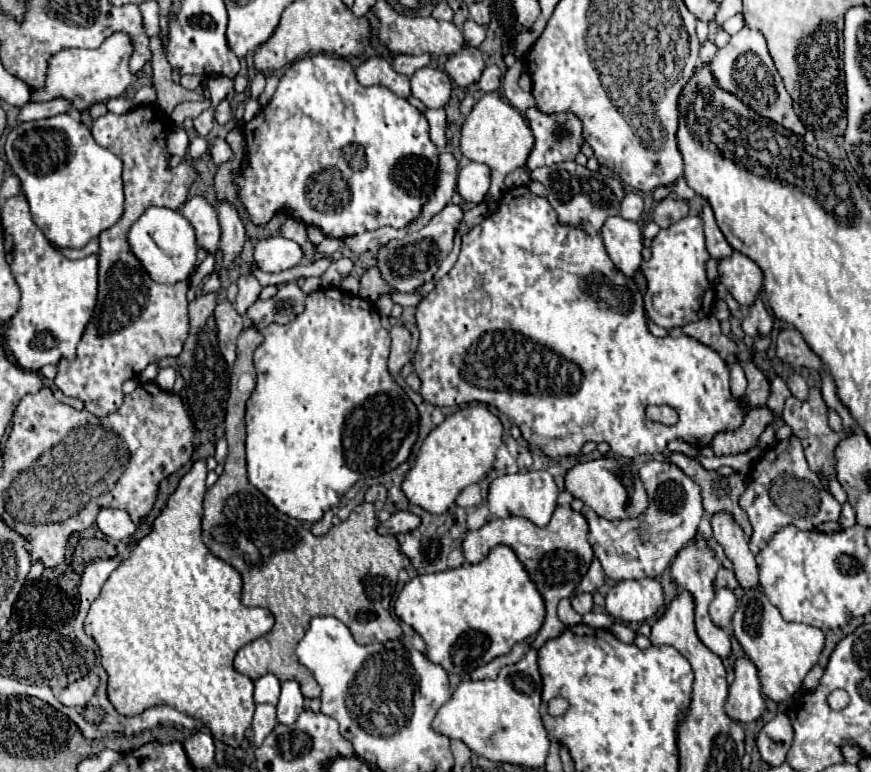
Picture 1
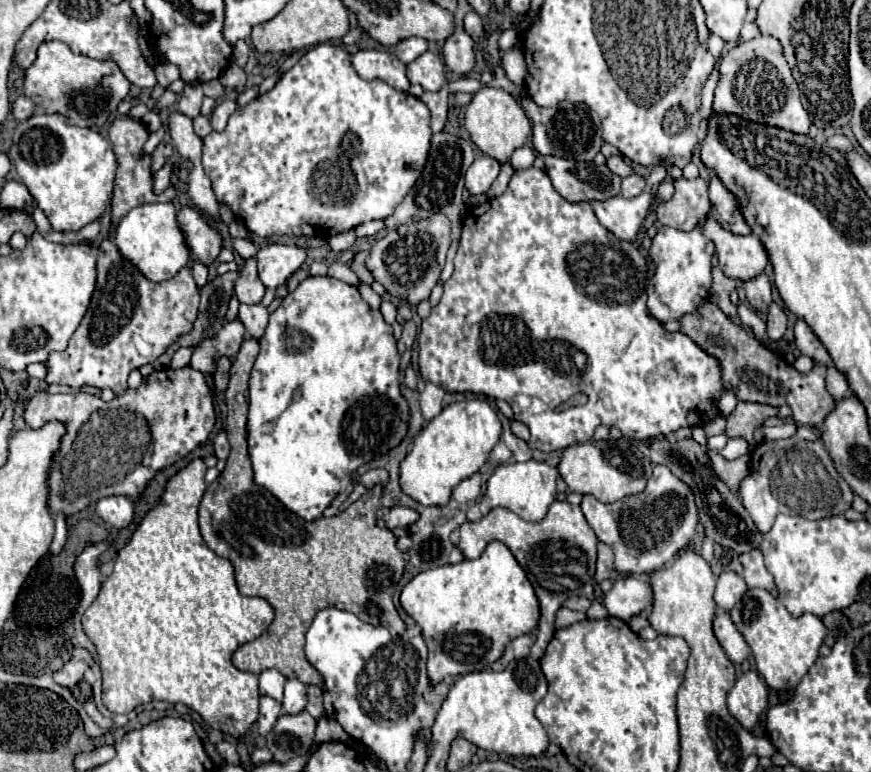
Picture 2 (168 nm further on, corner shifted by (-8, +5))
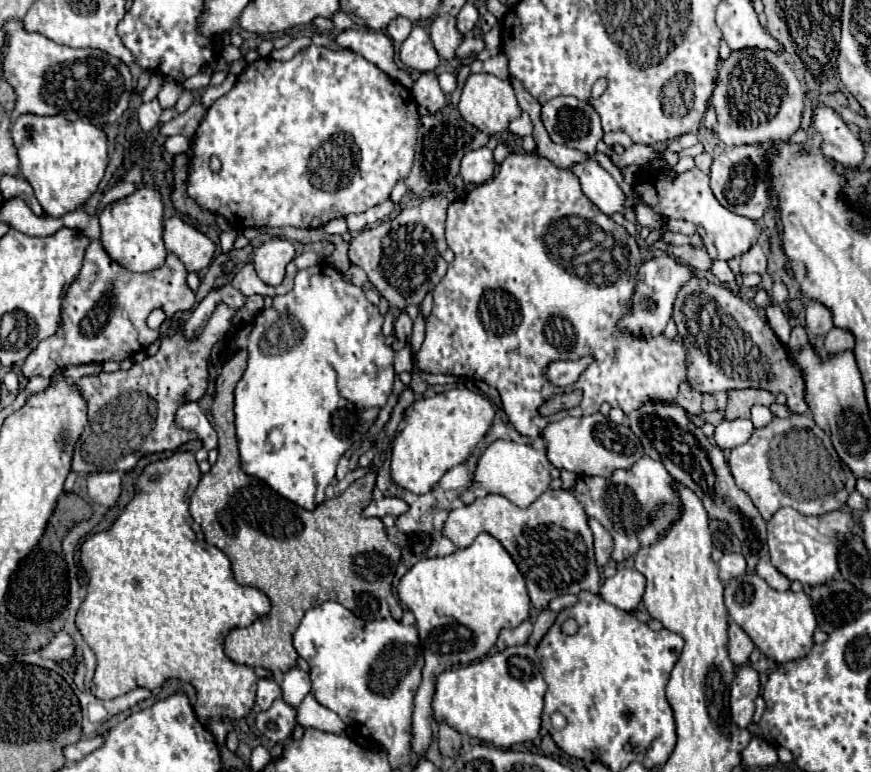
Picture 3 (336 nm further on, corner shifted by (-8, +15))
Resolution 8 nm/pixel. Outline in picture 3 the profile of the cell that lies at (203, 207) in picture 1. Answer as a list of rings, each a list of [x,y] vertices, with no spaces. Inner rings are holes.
[[[178,216],[164,222],[164,244],[166,250],[180,258],[188,272],[200,272],[208,268],[216,250],[212,240]]]

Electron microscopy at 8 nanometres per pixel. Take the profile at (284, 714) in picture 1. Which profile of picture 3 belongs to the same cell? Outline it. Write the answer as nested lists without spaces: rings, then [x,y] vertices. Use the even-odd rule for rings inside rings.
[[[290,668],[284,674],[284,682],[282,682],[284,702],[288,706],[292,706],[292,708],[298,708],[308,692],[310,692],[310,676],[308,676],[308,672],[304,672],[300,668]]]

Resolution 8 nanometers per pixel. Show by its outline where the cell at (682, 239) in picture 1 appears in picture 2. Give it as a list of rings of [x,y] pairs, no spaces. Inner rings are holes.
[[[660,226],[648,254],[656,264],[656,274],[648,286],[648,312],[652,314],[652,318],[656,318],[658,322],[680,320],[684,314],[692,314],[704,302],[708,302],[712,286],[710,258],[714,254],[714,246],[712,240],[704,238],[702,226],[696,226],[696,230],[690,232]]]

